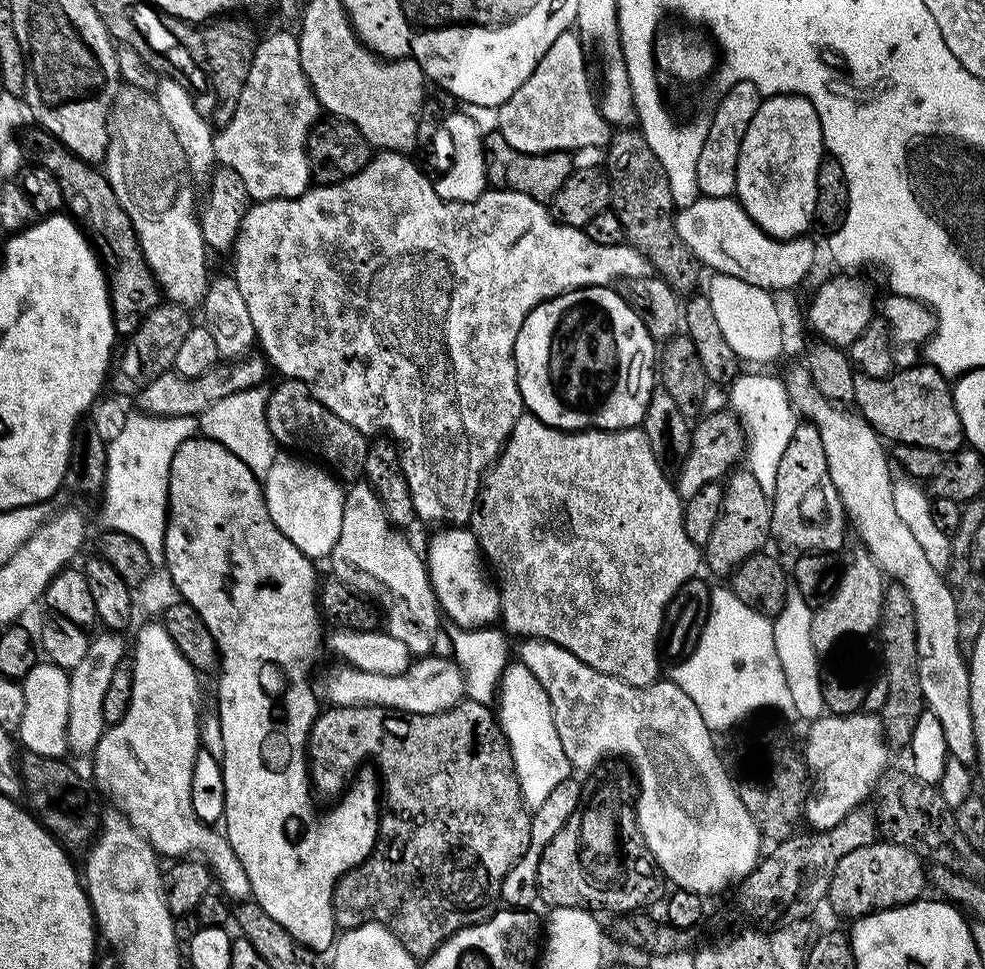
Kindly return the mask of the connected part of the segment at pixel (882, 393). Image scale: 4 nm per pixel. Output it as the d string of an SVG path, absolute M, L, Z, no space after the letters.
M927 362L893 371L892 375L885 376L882 380L863 374L854 375L854 408L876 431L877 436L885 441L892 440L891 443L894 444L927 446L930 449L938 449L942 456L949 456L959 451L965 443L962 422L952 401L949 377L943 376L934 365Z

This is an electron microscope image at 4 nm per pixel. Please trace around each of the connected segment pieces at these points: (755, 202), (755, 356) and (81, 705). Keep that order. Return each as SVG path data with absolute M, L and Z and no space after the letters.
M789 94L787 96L770 96L761 99L758 106L758 114L750 122L746 129L746 138L742 138L742 150L738 150L738 178L736 179L735 199L739 200L740 205L750 214L750 218L766 234L770 234L775 240L794 240L805 235L808 227L813 227L816 215L816 199L818 198L818 166L821 160L825 159L826 149L822 138L822 122L818 122L818 110L805 96Z
M722 276L711 277L706 295L710 302L710 310L714 310L714 319L722 329L726 342L730 342L730 350L741 361L749 360L749 365L764 366L780 356L784 348L784 328L780 325L780 312L776 309L776 300L771 291L759 288L750 282L742 282L742 278Z
M100 630L88 641L86 655L82 662L68 672L70 682L70 718L68 719L68 747L74 753L95 753L98 742L104 737L106 727L102 718L102 701L106 699L106 690L110 686L110 677L119 664L125 663L124 639L121 633Z

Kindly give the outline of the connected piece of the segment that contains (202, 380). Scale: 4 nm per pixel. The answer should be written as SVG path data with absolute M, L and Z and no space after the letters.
M248 354L231 362L219 363L210 371L192 379L169 370L138 394L139 411L150 416L198 416L208 405L219 399L261 385L266 380L266 370L268 371L267 361L258 354Z

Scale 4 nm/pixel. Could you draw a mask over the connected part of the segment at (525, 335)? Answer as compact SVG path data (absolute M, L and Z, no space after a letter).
M589 286L587 288L574 288L571 292L564 292L560 296L555 296L552 300L543 300L536 307L527 318L522 322L522 326L518 330L516 335L516 341L514 342L514 358L516 359L516 373L518 374L518 386L520 387L520 393L524 399L524 407L533 416L537 416L539 420L546 426L551 428L563 428L565 430L587 430L589 428L599 428L602 432L616 432L620 428L634 428L644 423L644 415L646 414L647 403L650 402L651 394L654 389L654 385L658 380L658 344L657 341L652 339L652 335L646 330L646 326L642 326L642 318L638 318L638 314L634 314L634 310L624 301L623 295L619 291L615 292L615 287L612 286Z

